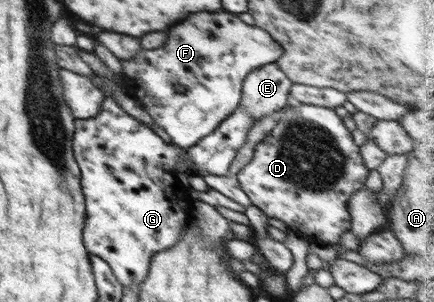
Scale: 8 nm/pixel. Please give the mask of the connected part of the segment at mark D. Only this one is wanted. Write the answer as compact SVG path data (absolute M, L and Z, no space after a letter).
M293 102L285 108L273 130L255 145L252 160L236 176L252 204L269 218L282 220L290 232L296 232L309 243L333 246L351 228L349 197L364 186L369 171L364 165L360 147L353 142L352 133L333 108Z

